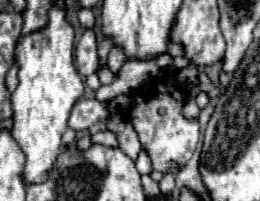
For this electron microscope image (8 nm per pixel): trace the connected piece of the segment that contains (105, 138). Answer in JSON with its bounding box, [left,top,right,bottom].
[91,130,118,147]

